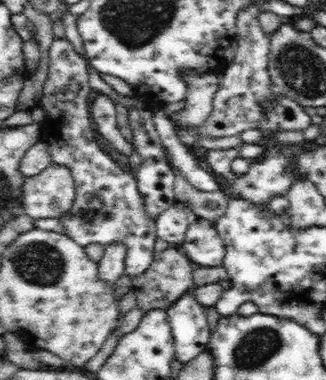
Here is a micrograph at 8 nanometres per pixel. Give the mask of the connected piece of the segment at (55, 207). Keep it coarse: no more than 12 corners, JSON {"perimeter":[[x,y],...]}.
{"perimeter":[[67,167],[25,177],[24,213],[65,216],[76,194]]}

